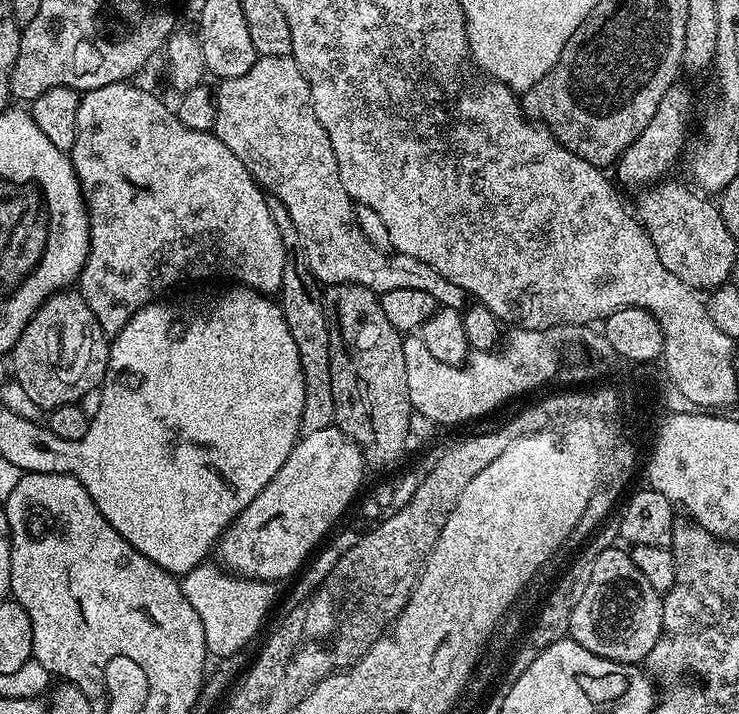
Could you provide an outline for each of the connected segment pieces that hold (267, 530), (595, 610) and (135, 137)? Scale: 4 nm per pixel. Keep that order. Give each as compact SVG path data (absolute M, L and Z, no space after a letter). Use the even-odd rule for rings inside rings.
M333 426L304 432L282 470L270 478L262 494L258 494L258 498L254 498L254 502L250 502L250 506L246 506L221 534L219 563L229 573L245 580L277 582L287 576L295 577L317 551L316 543L351 506L364 480L364 471L364 453L342 429Z
M623 547L602 550L590 566L588 585L579 589L570 618L570 636L590 654L610 658L623 664L647 661L654 642L662 630L662 596L646 582L642 570L634 566L631 555Z
M121 82L110 86L98 86L98 90L90 90L80 97L78 106L78 134L74 134L74 146L70 153L76 177L80 180L80 189L84 191L84 203L88 206L88 229L90 242L88 243L88 257L84 268L80 271L78 291L86 306L98 318L98 326L106 334L115 334L130 322L130 318L138 309L153 303L165 295L167 288L180 284L183 280L208 280L211 276L225 276L237 285L252 288L256 292L265 294L279 293L284 281L284 271L290 262L288 249L284 246L284 239L270 214L270 200L263 188L257 184L250 174L250 170L216 136L215 131L203 132L190 130L176 117L171 107L167 108L158 97L144 88L139 88L136 82Z

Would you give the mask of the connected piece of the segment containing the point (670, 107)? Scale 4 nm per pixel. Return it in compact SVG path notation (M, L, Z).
M673 86L666 90L662 102L658 102L658 110L654 118L650 118L650 126L638 134L638 138L625 150L614 165L615 179L628 188L643 189L667 177L676 163L681 163L686 152L688 140L688 123L692 120L692 96L681 86Z

